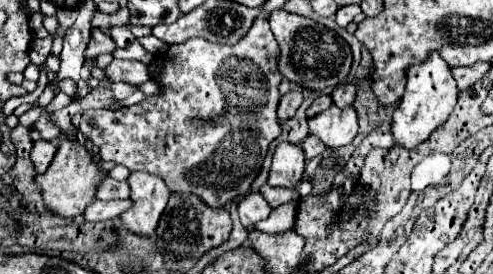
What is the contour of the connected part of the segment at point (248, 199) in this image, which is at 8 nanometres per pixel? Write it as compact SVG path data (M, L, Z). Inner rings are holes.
M259 191L247 193L239 203L239 217L247 229L251 229L257 221L267 219L269 213L271 213L271 207L267 205L267 201L263 199L263 195Z

